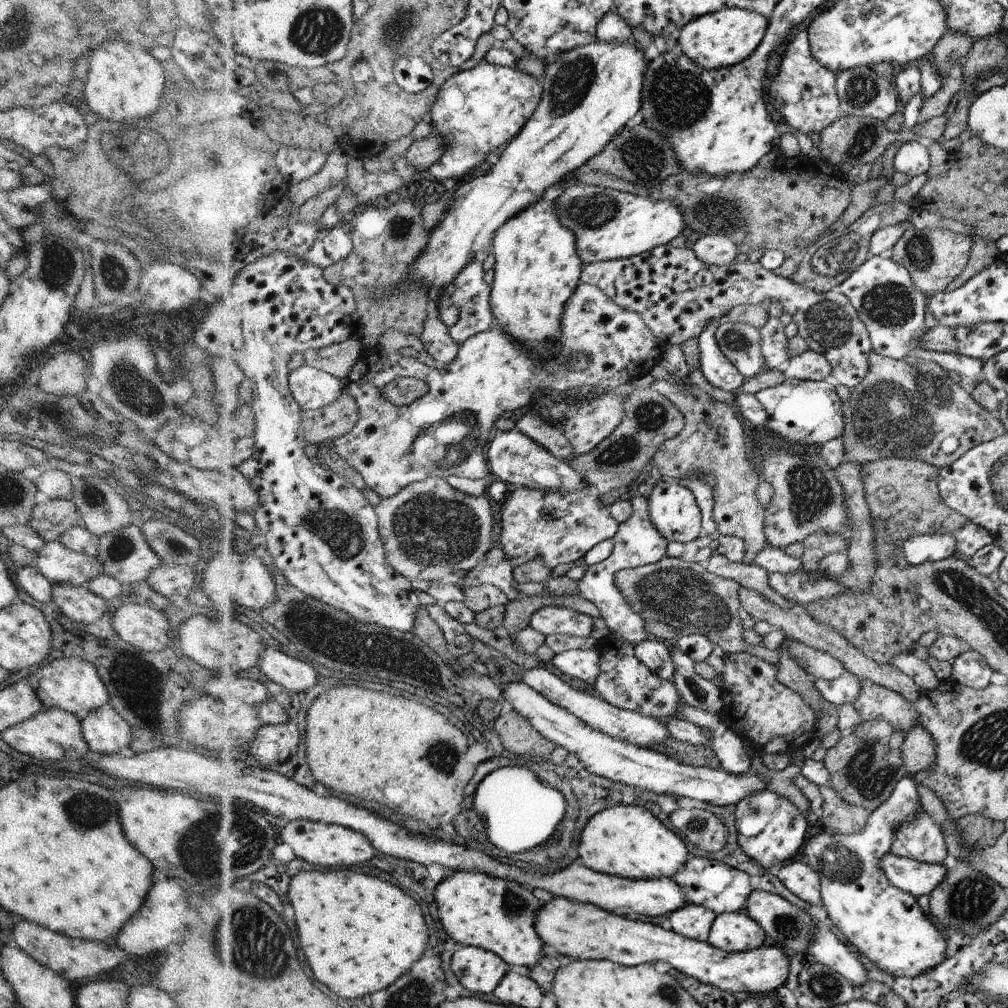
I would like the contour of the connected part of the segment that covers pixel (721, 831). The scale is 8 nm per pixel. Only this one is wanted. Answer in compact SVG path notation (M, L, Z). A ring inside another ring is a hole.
M678 808L677 811L668 814L668 819L678 832L678 836L692 842L704 852L722 850L729 842L727 825L708 808L692 810Z

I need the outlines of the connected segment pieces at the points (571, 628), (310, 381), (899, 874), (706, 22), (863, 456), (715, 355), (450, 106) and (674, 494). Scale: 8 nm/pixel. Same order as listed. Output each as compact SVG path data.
M542 606L533 612L529 626L544 636L563 634L587 637L594 629L590 616L563 606Z
M307 363L291 372L291 389L303 410L319 411L340 400L345 382Z
M886 852L881 867L890 879L890 884L914 896L930 894L946 878L950 862L942 864L924 864L917 860L896 856Z
M723 8L714 14L701 16L682 28L677 44L700 68L714 70L733 67L754 54L765 35L768 34L768 19L761 13L741 8Z
M870 352L868 370L864 380L851 387L850 400L845 412L846 430L842 432L844 440L844 463L856 462L863 465L875 460L899 456L922 460L930 466L944 468L954 464L965 452L974 446L988 442L1005 433L998 416L992 415L974 400L964 386L954 384L944 370L933 360L882 360L880 354Z
M714 320L705 331L698 336L700 370L716 388L726 392L737 393L747 378L738 372L733 361L721 351L715 336L716 328L722 320Z
M480 62L478 66L455 74L441 88L429 118L438 136L445 137L449 150L430 172L437 179L458 178L478 167L488 168L491 155L512 142L529 122L542 98L538 78L522 72L517 66L507 67Z
M663 477L648 500L650 522L667 543L690 542L700 534L697 499L681 481Z

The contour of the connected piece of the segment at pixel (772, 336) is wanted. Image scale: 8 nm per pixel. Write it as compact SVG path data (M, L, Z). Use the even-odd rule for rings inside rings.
M769 317L761 328L762 352L766 359L766 369L783 369L790 361L787 354L788 337L784 333L785 325L779 318Z

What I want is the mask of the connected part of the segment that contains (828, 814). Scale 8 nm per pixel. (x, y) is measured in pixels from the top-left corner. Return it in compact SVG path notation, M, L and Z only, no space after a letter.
M818 786L823 805L819 812L824 828L843 835L859 835L867 825L871 815L861 806L846 804L830 786Z

